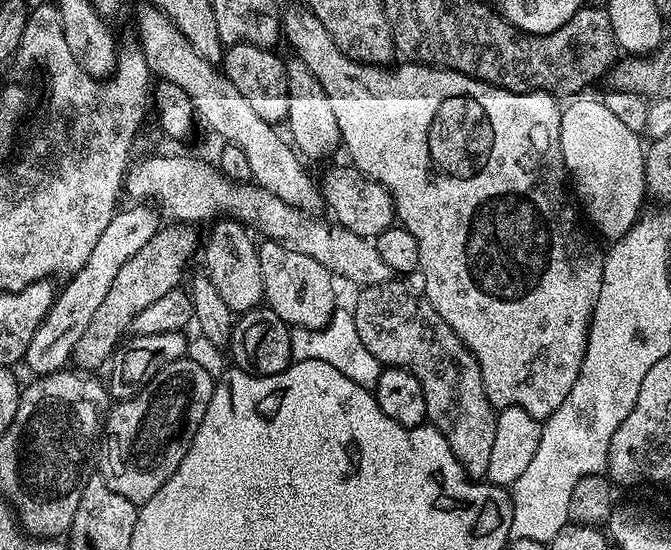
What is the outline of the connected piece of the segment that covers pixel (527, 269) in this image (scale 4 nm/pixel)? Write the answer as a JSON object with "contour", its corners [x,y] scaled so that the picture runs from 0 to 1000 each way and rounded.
{"contour":[[[453,11],[422,16],[420,65],[425,75],[429,71],[431,84],[441,93],[437,95],[440,107],[456,113],[456,127],[462,127],[462,135],[474,142],[480,164],[486,164],[486,178],[492,178],[492,195],[504,222],[511,275],[519,275],[519,284],[525,289],[520,291],[523,304],[534,307],[539,318],[562,327],[584,355],[590,400],[605,418],[611,418],[611,425],[617,425],[623,438],[623,495],[624,500],[632,500],[629,536],[647,556],[647,564],[653,564],[653,571],[659,571],[665,593],[671,593],[671,600],[677,600],[677,607],[683,607],[683,615],[703,638],[735,742],[747,745],[754,740],[776,740],[800,760],[815,760],[820,753],[833,749],[861,687],[861,673],[867,673],[876,595],[882,584],[885,556],[891,549],[891,527],[897,527],[902,469],[897,451],[894,458],[893,447],[876,431],[878,416],[867,405],[866,387],[849,355],[849,335],[844,325],[838,287],[836,184],[818,167],[762,167],[708,145],[687,131],[677,131],[672,124],[647,124],[641,116],[596,113],[596,118],[592,115],[586,124],[565,116],[535,116],[532,109],[523,109],[516,98],[510,98],[504,84],[498,84],[498,69],[486,62],[486,47],[480,47],[471,27]]]}

